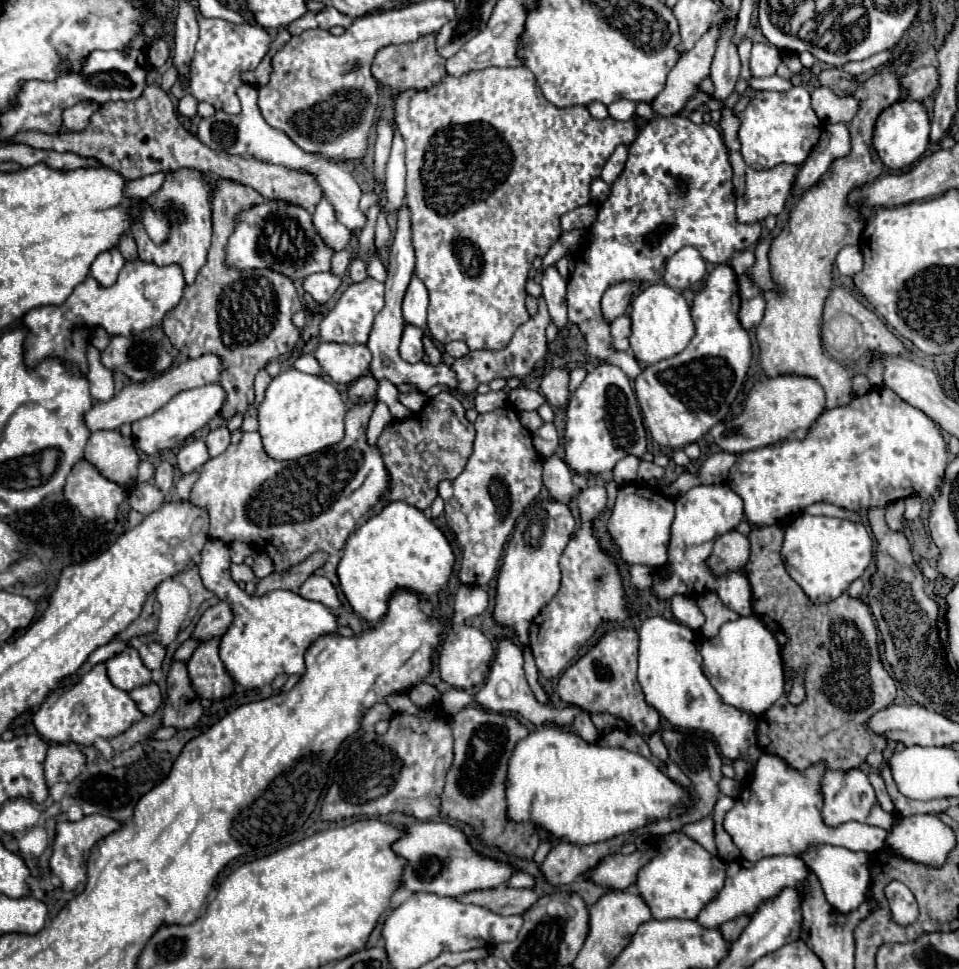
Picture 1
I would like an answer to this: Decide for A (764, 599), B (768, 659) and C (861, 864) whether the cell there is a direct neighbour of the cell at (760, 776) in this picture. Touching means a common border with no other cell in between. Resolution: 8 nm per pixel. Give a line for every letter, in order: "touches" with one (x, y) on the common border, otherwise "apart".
A: touches (791, 766)
B: apart
C: touches (835, 846)

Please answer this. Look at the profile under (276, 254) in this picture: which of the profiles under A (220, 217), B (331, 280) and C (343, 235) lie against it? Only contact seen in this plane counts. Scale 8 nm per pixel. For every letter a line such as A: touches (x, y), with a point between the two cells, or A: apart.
A: touches (252, 268)
B: touches (307, 276)
C: touches (321, 235)

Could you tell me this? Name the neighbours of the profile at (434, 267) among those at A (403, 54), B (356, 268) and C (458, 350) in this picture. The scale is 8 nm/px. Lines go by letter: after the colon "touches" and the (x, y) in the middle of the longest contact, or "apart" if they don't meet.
A: touches (425, 88)
B: apart
C: touches (457, 340)

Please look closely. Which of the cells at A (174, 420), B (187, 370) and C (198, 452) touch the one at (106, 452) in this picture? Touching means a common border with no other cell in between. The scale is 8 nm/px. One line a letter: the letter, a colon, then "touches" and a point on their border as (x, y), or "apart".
A: touches (135, 444)
B: touches (105, 429)
C: apart

